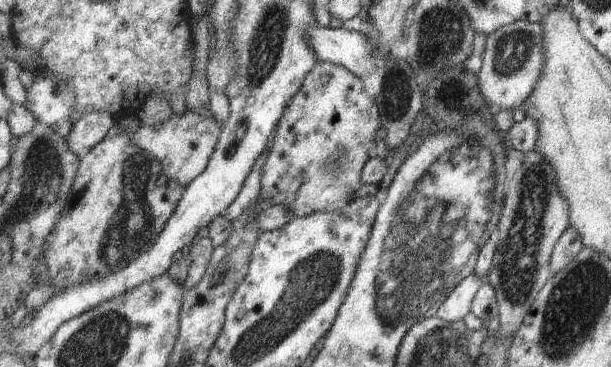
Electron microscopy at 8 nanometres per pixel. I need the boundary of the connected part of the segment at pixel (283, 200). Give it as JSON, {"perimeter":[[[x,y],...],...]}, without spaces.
{"perimeter":[[[319,61],[285,109],[265,159],[261,196],[268,206],[284,206],[289,211],[290,221],[316,212],[344,211],[362,188],[363,171],[376,149],[376,134],[383,128],[377,98],[368,94],[362,81],[344,66]]]}

